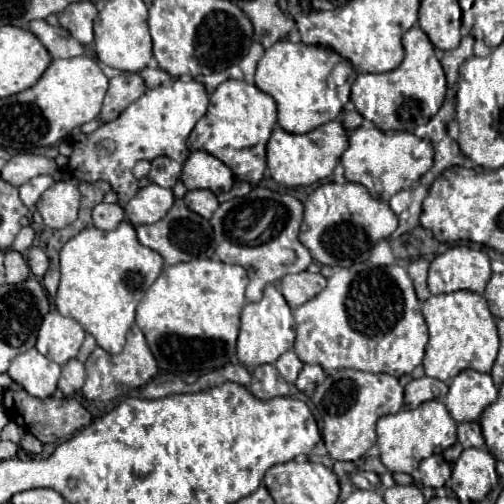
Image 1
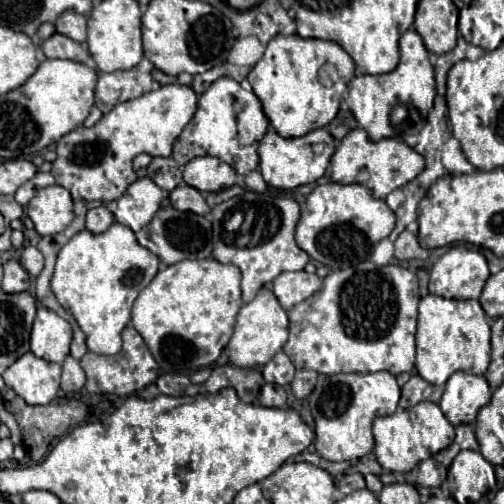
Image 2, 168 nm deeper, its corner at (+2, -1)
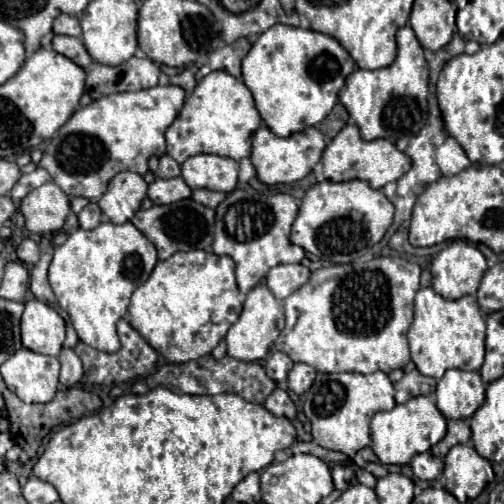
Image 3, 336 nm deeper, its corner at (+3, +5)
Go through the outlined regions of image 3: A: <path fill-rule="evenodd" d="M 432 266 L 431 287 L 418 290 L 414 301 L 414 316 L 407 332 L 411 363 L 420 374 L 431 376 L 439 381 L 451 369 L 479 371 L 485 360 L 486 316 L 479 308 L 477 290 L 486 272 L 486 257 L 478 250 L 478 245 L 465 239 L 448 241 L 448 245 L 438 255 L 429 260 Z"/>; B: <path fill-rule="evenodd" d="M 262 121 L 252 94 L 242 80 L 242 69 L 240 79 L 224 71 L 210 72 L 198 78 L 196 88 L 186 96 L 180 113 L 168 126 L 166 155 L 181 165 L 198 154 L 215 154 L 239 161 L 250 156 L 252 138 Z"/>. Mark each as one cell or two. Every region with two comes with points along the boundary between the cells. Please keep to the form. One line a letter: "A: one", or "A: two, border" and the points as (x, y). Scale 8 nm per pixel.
A: two, border (430, 287), (446, 299), (455, 299), (469, 294), (476, 295)
B: one

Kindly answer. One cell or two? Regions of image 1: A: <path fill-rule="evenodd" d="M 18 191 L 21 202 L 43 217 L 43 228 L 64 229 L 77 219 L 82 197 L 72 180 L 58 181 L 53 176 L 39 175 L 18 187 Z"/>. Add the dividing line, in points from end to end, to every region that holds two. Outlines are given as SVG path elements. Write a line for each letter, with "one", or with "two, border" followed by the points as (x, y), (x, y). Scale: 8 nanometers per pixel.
A: two, border (56, 182), (40, 195), (34, 206), (35, 208)

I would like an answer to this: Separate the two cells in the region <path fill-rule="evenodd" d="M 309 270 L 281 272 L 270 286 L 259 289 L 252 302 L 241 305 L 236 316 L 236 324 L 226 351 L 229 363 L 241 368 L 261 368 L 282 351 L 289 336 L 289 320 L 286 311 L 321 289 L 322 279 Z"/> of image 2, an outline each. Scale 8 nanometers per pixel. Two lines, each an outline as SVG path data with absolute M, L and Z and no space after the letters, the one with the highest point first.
M309 270L281 272L270 284L279 304L287 311L321 289L322 279Z
M271 286L259 289L252 302L241 305L236 316L236 324L226 351L229 363L241 368L261 368L282 351L289 336L289 320L286 310L279 304Z

